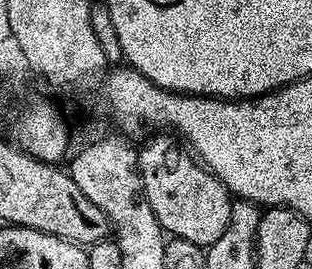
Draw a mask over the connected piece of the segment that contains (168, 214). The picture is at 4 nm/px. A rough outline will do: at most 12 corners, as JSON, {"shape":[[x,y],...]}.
{"shape":[[171,134],[138,151],[169,236],[207,249],[233,196]]}

